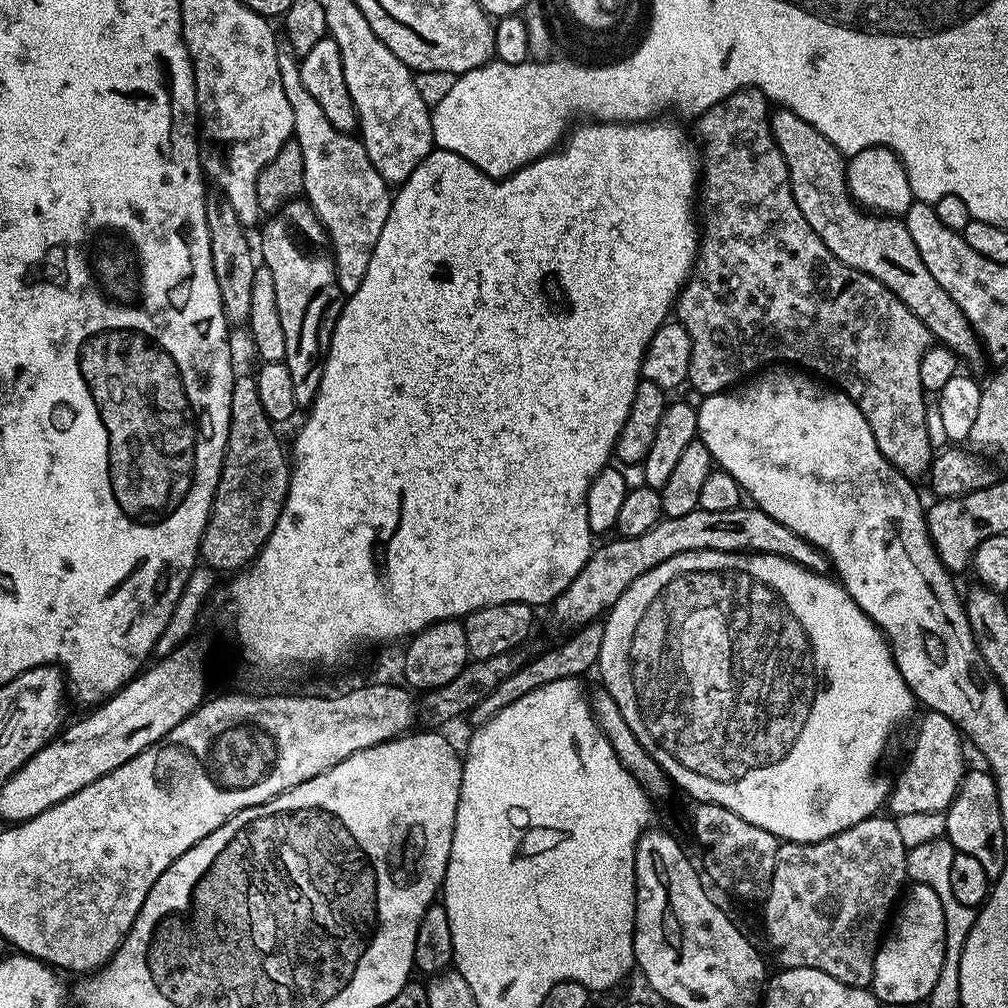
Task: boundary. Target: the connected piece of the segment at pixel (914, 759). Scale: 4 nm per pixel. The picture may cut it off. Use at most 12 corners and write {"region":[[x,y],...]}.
{"region":[[927,711],[886,801],[897,817],[945,813],[966,771],[966,740]]}

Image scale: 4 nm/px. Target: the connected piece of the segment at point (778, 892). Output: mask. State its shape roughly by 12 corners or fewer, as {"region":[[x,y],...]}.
{"region":[[888,814],[781,843],[779,967],[868,988],[908,847]]}

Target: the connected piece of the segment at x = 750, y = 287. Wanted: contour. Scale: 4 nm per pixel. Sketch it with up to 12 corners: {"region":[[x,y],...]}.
{"region":[[770,101],[695,117],[701,397],[777,362],[927,477],[930,330],[802,218]]}

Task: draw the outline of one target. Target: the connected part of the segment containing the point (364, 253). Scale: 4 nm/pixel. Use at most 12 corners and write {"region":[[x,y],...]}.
{"region":[[281,50],[304,191],[352,296],[393,193]]}

